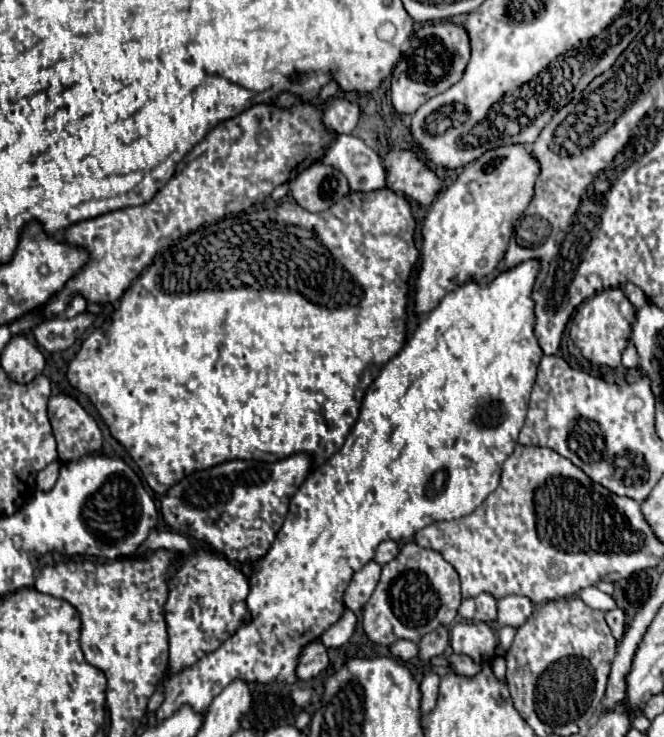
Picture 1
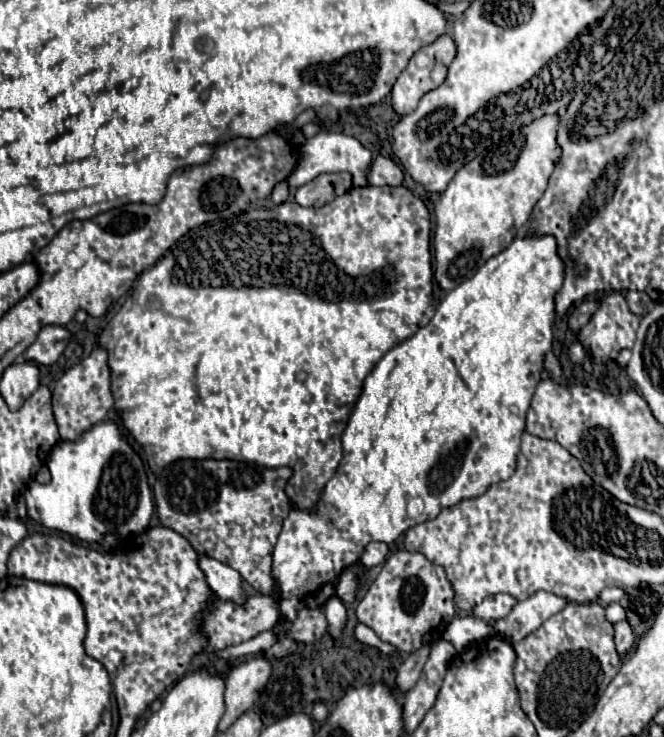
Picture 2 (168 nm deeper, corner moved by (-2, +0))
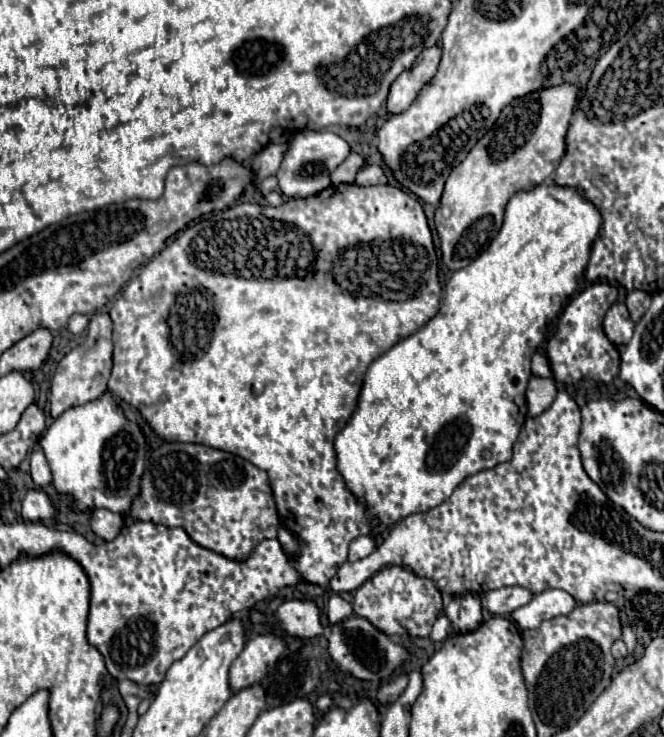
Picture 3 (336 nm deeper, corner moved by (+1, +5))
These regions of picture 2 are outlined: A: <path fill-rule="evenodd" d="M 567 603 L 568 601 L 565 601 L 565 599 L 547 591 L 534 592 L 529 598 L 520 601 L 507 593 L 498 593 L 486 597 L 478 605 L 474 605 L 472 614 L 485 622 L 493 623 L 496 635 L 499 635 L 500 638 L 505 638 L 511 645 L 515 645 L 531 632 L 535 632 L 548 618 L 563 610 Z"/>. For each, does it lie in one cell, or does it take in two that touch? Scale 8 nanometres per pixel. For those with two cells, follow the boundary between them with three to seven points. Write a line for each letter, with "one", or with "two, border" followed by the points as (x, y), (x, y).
A: two, border (518, 601), (503, 617), (493, 623)

